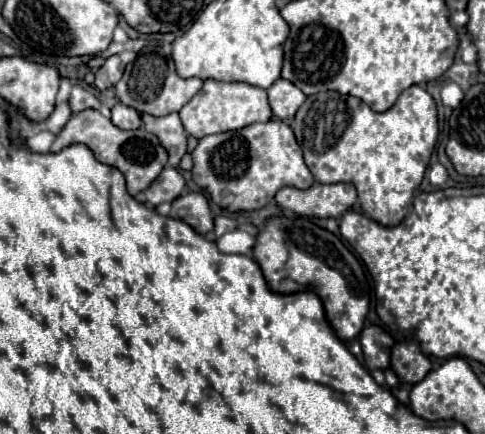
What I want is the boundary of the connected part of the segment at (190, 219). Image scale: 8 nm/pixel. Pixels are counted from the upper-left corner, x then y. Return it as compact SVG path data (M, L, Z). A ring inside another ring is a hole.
M187 193L173 201L171 213L173 219L181 219L195 227L201 235L213 231L213 215L207 203L207 197L203 193Z

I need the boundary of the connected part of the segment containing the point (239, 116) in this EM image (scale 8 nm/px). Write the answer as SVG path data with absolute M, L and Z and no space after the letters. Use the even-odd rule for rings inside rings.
M207 79L203 83L203 89L179 111L179 117L189 135L203 139L207 135L243 129L251 123L271 121L271 107L265 89L251 87L247 83L223 83L223 81Z

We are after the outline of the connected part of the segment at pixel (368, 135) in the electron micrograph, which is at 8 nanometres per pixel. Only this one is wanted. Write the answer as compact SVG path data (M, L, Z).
M411 85L409 89L405 89L399 95L397 103L383 113L375 113L361 99L341 95L337 91L315 93L315 95L309 95L307 101L295 113L295 117L289 119L289 127L297 137L305 163L313 173L315 181L317 183L339 183L339 181L353 183L357 187L363 213L385 227L399 225L409 213L413 191L419 187L425 175L425 169L429 165L437 135L439 135L435 101L419 85Z

